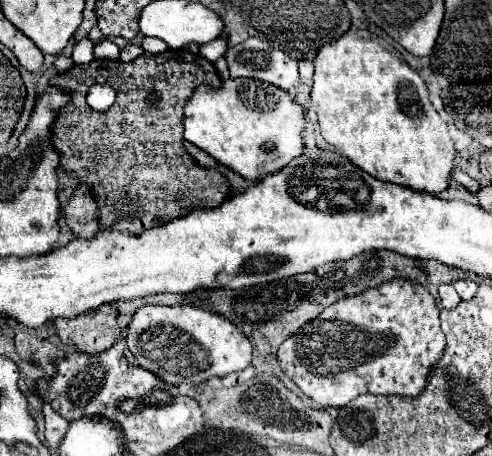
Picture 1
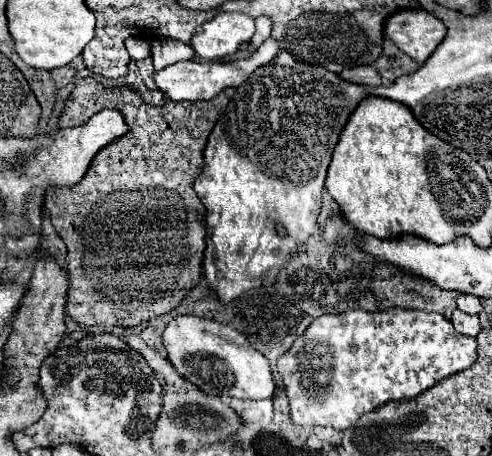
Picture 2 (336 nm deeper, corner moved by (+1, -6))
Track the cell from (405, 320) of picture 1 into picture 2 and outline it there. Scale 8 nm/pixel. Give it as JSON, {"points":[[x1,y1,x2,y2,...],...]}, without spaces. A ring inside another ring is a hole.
{"points":[[389,308,383,312,347,310,343,314,323,314,313,320,305,334,293,342,291,350,279,358,277,370,285,384,291,418,295,424,345,430,353,426,361,414,367,414,391,400,415,398,443,378,473,366,475,360,475,338,455,332,453,324,441,314,403,308]]}

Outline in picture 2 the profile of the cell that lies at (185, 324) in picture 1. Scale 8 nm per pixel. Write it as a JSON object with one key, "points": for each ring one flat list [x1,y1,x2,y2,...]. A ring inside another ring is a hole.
{"points":[[177,316,163,334,163,344,173,368,199,386,205,394,231,398,273,398,275,382,269,360,255,350,249,340,221,322,203,320,197,316]]}

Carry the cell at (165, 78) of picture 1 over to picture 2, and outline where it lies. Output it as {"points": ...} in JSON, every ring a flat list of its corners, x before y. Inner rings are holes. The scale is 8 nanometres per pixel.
{"points":[[93,76,79,80,59,126,83,126,99,110,115,108,125,116,129,134,105,146,103,152,93,158,79,184,73,188,53,188,47,192,45,208,51,214,53,228,67,246,67,274,71,286,65,312,75,322,83,326,119,324,129,328,171,312,199,284,207,226,205,206,197,198,193,182,205,164,203,148,207,138,233,94,235,90,227,88,207,102,165,100,165,106,147,106,141,96,129,88,105,90]]}

